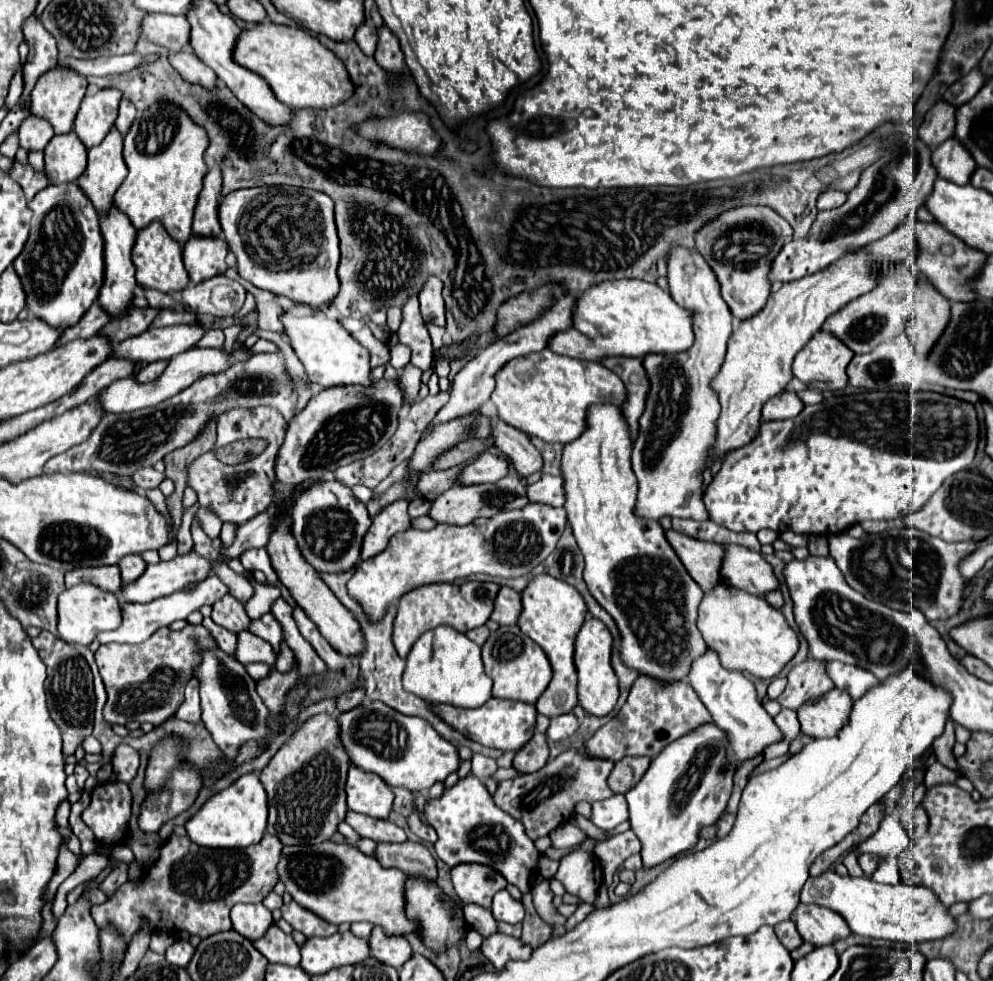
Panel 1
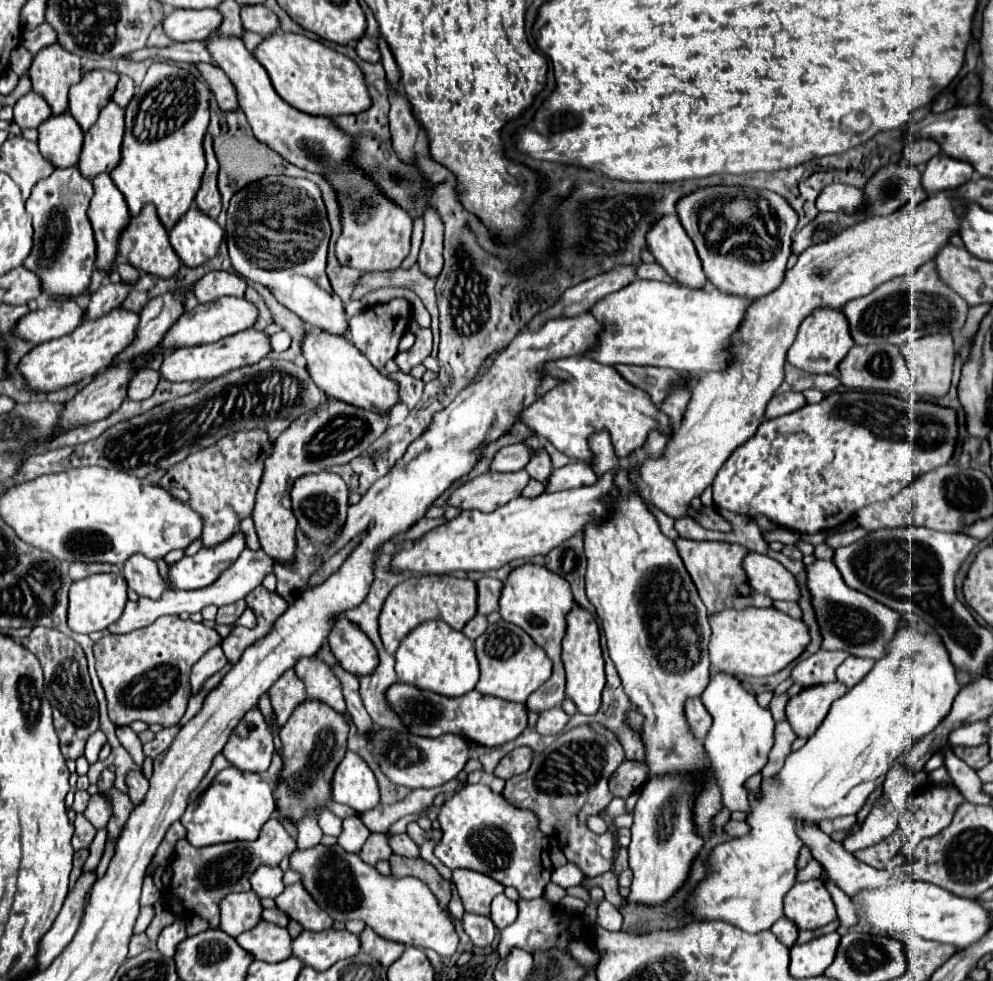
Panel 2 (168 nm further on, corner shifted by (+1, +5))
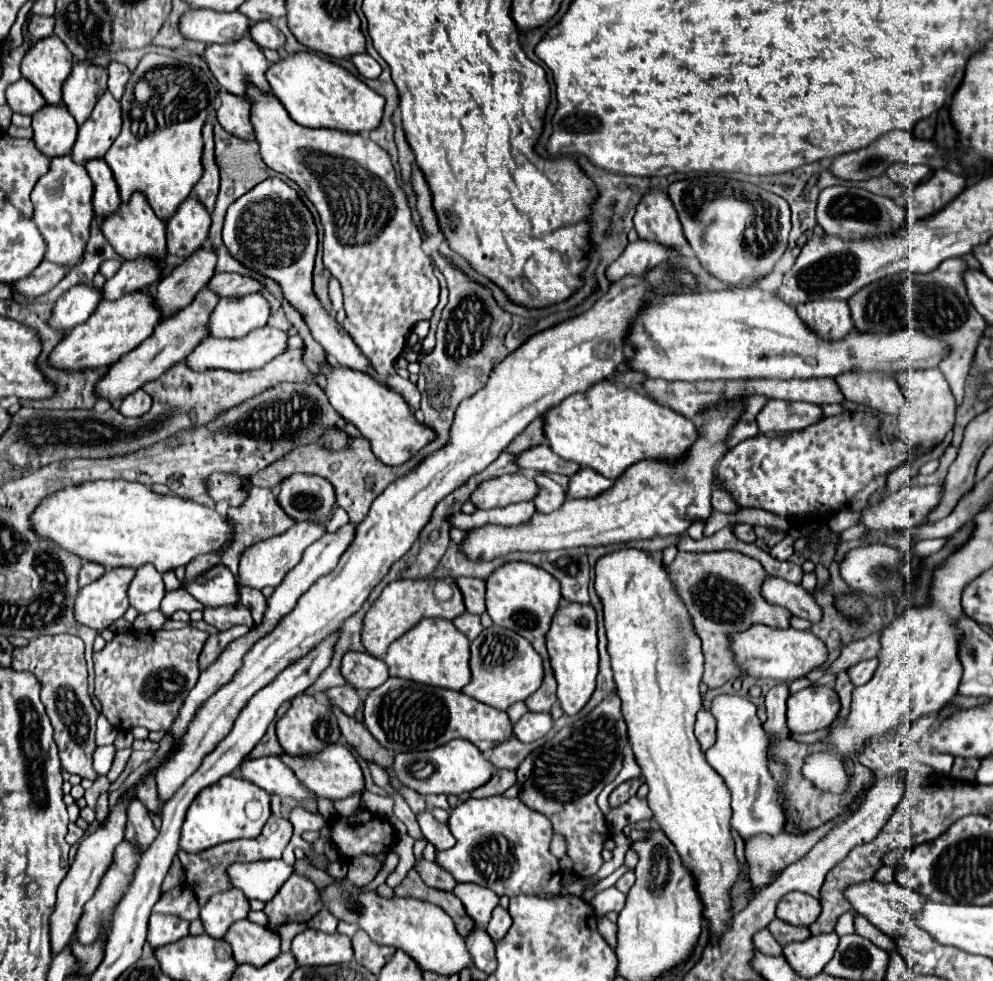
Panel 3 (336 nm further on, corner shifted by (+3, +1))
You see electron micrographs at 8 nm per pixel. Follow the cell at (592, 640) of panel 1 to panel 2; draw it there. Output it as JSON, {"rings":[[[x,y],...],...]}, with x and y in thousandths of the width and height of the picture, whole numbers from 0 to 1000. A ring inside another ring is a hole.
{"rings":[[[580,617],[570,627],[570,647],[566,651],[566,674],[570,680],[570,710],[574,710],[584,727],[596,729],[604,723],[606,702],[610,698],[608,690],[608,672],[604,662],[604,643],[600,631]]]}

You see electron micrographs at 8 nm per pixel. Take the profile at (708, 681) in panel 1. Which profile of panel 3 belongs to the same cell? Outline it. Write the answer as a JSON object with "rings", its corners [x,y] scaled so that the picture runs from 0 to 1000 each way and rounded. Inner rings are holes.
{"rings":[[[741,706],[739,708],[721,708],[717,713],[715,727],[723,735],[723,751],[721,751],[721,757],[711,766],[711,774],[729,792],[731,802],[737,808],[737,843],[745,849],[747,855],[761,851],[761,849],[775,849],[775,851],[785,849],[790,845],[790,831],[781,821],[781,798],[773,786],[771,772],[769,772],[771,759],[773,759],[773,749],[769,747],[767,735],[761,729],[761,719]]]}

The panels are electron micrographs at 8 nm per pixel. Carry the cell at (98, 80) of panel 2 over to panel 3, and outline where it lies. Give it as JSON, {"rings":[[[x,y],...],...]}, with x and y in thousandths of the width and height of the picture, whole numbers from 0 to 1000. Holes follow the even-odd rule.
{"rings":[[[77,64],[73,76],[64,85],[62,103],[77,121],[79,127],[85,127],[89,115],[93,115],[93,107],[97,107],[101,95],[109,91],[109,72],[99,66]]]}

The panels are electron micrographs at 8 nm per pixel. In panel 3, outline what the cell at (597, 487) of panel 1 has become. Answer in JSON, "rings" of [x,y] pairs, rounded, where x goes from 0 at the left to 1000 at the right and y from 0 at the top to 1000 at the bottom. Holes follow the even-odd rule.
{"rings":[[[622,560],[622,562],[614,562],[608,568],[604,568],[604,572],[600,572],[598,578],[598,600],[606,613],[608,619],[608,639],[610,639],[610,649],[612,649],[612,666],[616,672],[616,684],[618,684],[618,694],[622,698],[622,710],[626,715],[626,727],[632,739],[632,753],[640,772],[640,778],[647,784],[647,794],[649,798],[655,802],[653,808],[653,821],[659,827],[659,837],[661,841],[665,841],[665,845],[673,851],[673,855],[681,861],[681,867],[685,870],[687,878],[697,886],[699,894],[701,894],[701,902],[703,902],[703,910],[709,918],[709,935],[715,939],[715,947],[717,947],[717,955],[725,953],[731,943],[735,941],[737,933],[735,929],[735,904],[739,902],[741,894],[743,894],[743,876],[739,872],[739,855],[735,851],[735,808],[733,802],[729,800],[729,794],[725,790],[721,790],[721,786],[713,780],[709,766],[705,764],[705,757],[699,751],[699,735],[701,735],[701,727],[707,723],[707,708],[705,708],[705,696],[707,696],[707,686],[709,686],[709,666],[707,666],[707,657],[705,657],[705,649],[701,645],[701,641],[697,641],[697,631],[693,629],[693,621],[689,617],[689,613],[685,613],[685,607],[681,604],[681,596],[677,596],[677,590],[673,588],[671,576],[667,574],[667,570],[659,564],[649,564],[649,560]]]}

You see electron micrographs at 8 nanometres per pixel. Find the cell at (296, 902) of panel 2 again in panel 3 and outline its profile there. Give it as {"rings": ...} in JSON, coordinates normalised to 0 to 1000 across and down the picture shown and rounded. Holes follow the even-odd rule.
{"rings":[[[294,892],[276,912],[276,916],[268,920],[266,931],[272,937],[272,945],[280,947],[290,939],[310,941],[322,927],[324,920],[316,900],[308,894]]]}

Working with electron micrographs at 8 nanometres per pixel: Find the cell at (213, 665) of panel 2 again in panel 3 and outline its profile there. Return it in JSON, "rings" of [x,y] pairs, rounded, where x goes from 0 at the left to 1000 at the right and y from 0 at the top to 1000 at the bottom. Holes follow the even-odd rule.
{"rings":[[[238,637],[238,639],[230,641],[230,643],[224,643],[220,647],[209,649],[209,653],[207,653],[207,657],[205,657],[203,666],[201,666],[201,684],[209,682],[234,653],[238,653],[240,649],[246,649],[246,645],[250,645],[250,643],[252,641],[248,637]]]}

